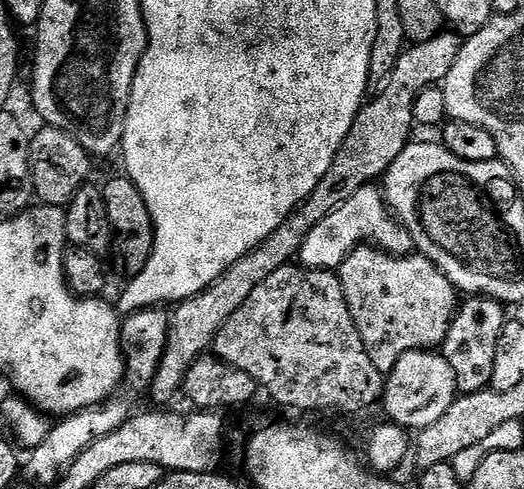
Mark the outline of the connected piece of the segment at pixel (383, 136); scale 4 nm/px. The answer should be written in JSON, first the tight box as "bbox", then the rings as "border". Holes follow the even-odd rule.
{"bbox":[149,31,462,407],"border":[[[438,31],[437,35],[421,44],[410,43],[402,52],[399,62],[395,62],[395,70],[384,81],[381,93],[370,99],[358,112],[339,154],[335,154],[335,162],[331,162],[331,170],[323,174],[319,186],[305,199],[298,211],[292,212],[269,237],[264,240],[254,252],[248,252],[235,266],[225,271],[207,290],[189,300],[182,301],[173,311],[169,322],[168,340],[164,356],[158,367],[158,372],[149,387],[152,400],[156,407],[164,407],[182,389],[183,380],[189,367],[202,355],[211,349],[214,339],[221,332],[221,328],[229,320],[243,302],[275,270],[298,259],[304,240],[311,234],[311,230],[327,218],[351,194],[361,188],[368,188],[374,182],[384,177],[388,168],[395,161],[405,147],[411,144],[409,135],[415,129],[413,111],[417,96],[421,92],[440,85],[451,74],[451,66],[459,58],[462,37],[456,31]],[[373,100],[373,101],[372,101]],[[175,311],[175,312],[174,312]]]}

